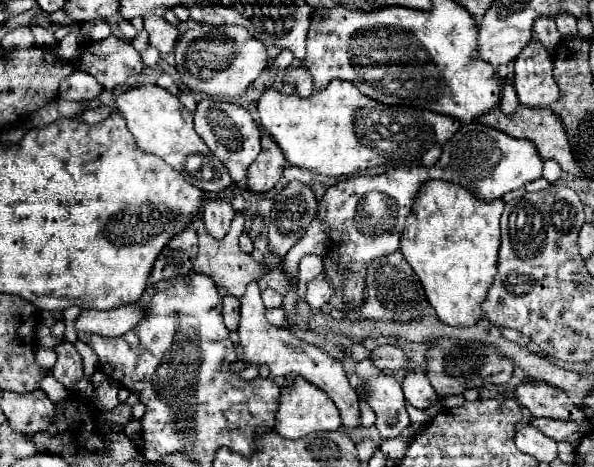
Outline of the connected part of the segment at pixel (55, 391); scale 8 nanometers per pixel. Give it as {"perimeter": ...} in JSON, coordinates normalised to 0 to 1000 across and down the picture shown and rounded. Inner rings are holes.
{"perimeter":[[[79,799],[79,803],[69,812],[69,833],[79,842],[79,850],[82,850],[89,863],[96,863],[96,859],[103,859],[103,854],[113,850],[113,833],[109,833],[99,816],[93,816],[93,812],[86,807],[86,799]]]}

